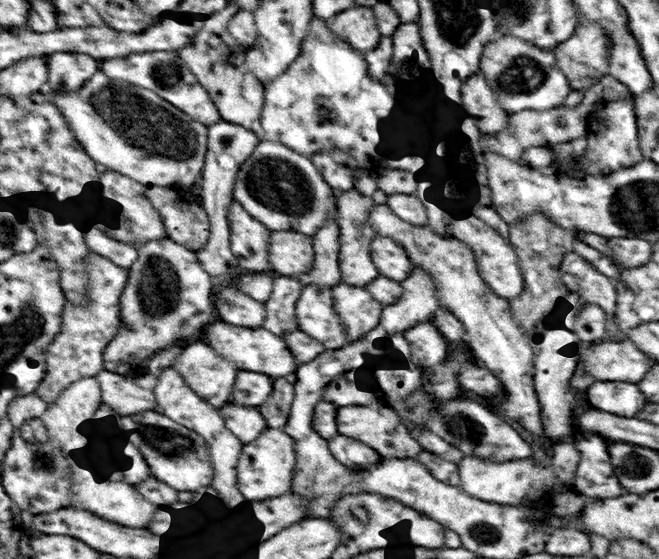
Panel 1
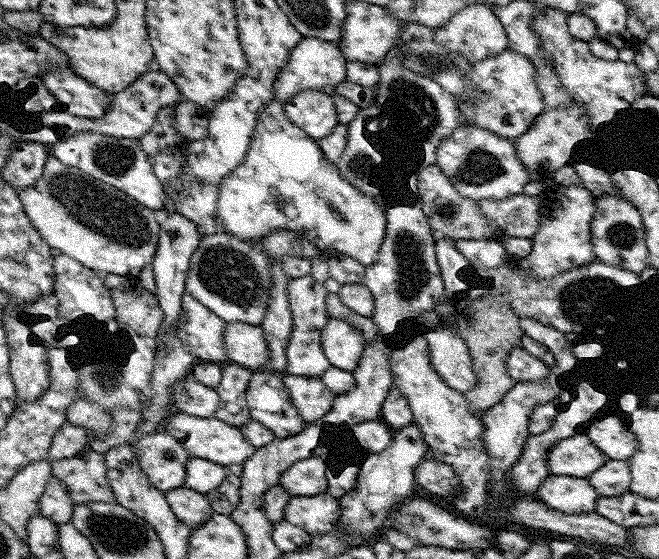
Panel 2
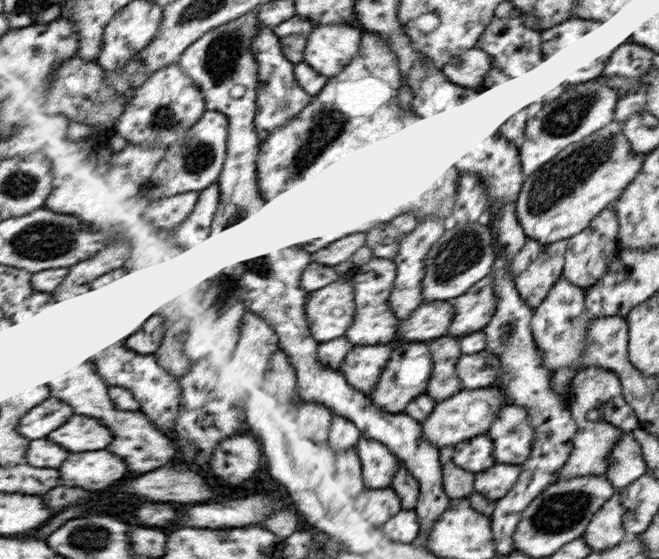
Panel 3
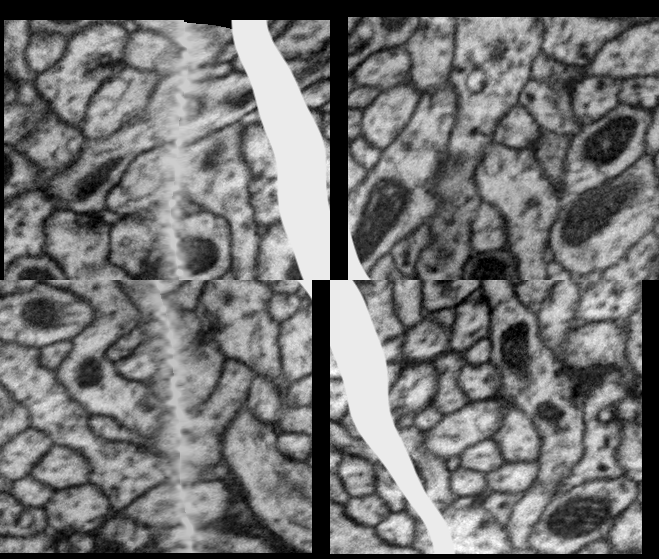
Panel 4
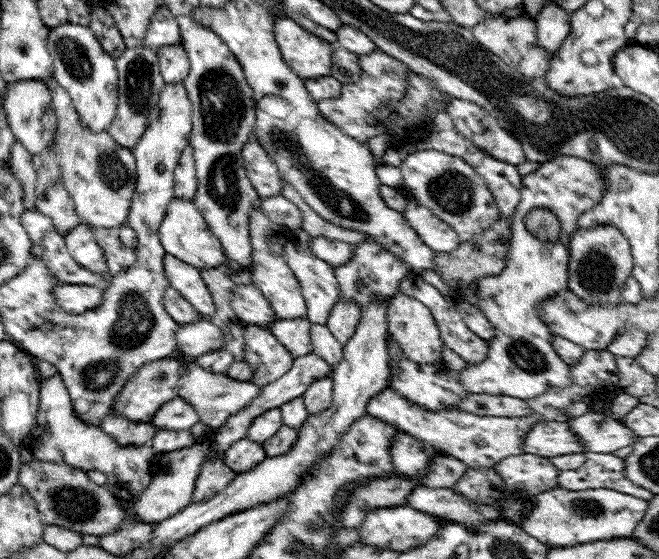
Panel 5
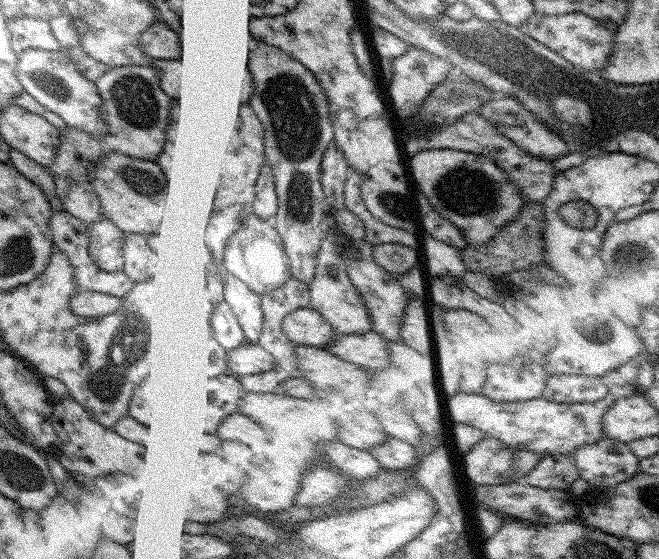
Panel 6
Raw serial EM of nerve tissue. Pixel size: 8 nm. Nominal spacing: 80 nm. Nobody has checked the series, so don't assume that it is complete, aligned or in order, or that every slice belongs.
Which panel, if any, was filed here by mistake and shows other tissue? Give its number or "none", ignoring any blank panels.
none

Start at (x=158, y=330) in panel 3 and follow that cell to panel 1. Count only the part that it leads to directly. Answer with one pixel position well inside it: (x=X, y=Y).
(x=581, y=277)

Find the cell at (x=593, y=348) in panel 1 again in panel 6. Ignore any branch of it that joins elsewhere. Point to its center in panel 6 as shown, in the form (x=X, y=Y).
(x=631, y=419)

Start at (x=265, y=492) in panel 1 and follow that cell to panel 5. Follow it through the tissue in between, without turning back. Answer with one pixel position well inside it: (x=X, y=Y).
(x=172, y=487)

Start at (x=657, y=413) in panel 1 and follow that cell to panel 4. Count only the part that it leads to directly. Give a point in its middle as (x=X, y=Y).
(x=4, y=517)

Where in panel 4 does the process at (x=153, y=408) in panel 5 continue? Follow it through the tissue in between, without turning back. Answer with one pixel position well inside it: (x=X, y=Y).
(x=520, y=441)

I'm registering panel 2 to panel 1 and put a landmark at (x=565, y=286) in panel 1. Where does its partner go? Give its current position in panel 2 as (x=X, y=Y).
(x=513, y=380)

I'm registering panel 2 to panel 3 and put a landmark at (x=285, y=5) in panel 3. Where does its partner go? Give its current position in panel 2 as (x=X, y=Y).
(x=358, y=66)

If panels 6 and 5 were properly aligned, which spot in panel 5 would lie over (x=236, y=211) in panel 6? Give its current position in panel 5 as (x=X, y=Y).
(x=160, y=197)

